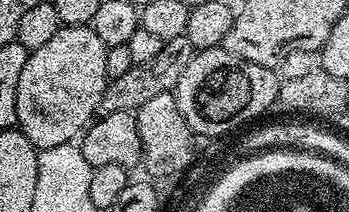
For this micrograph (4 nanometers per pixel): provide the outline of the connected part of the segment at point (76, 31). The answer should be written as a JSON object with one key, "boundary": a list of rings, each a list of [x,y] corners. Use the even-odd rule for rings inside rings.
{"boundary":[[[61,26],[58,34],[50,38],[43,46],[31,49],[26,58],[26,66],[18,78],[18,118],[16,123],[19,131],[30,138],[35,148],[49,148],[73,143],[92,123],[97,115],[102,94],[106,90],[109,78],[107,76],[108,47],[94,34],[90,26]]]}

